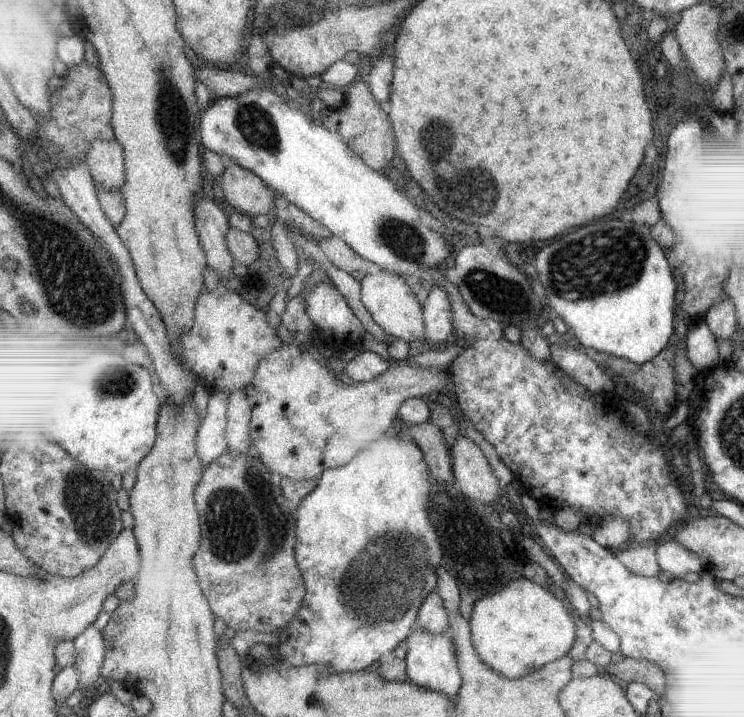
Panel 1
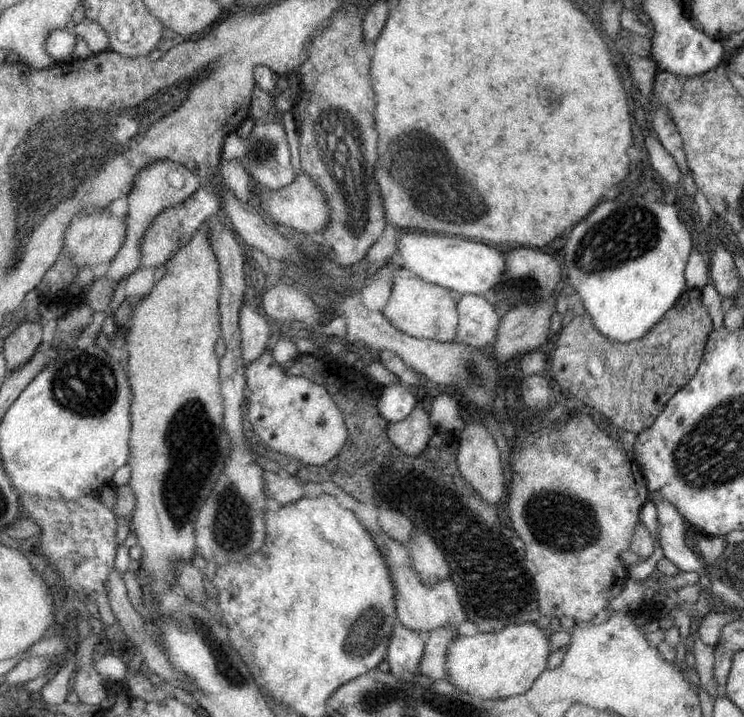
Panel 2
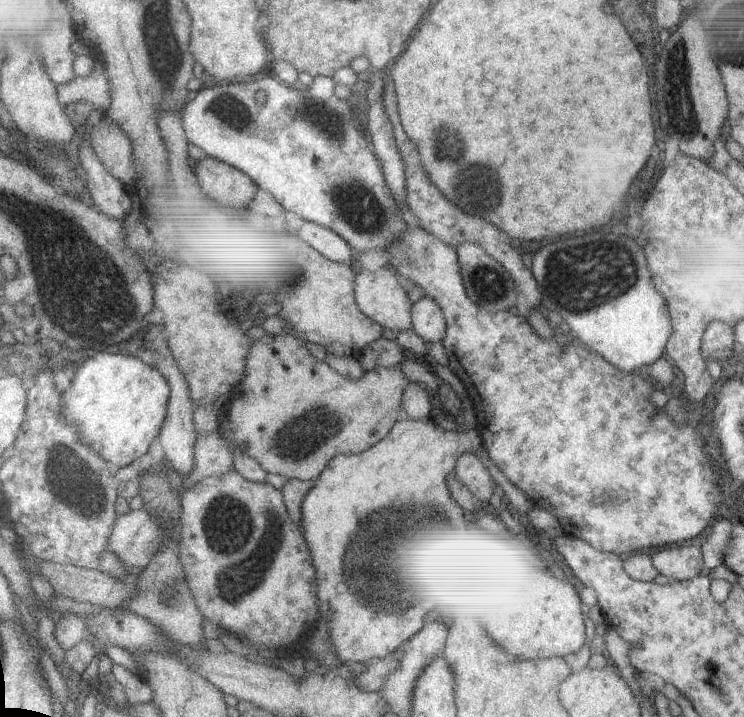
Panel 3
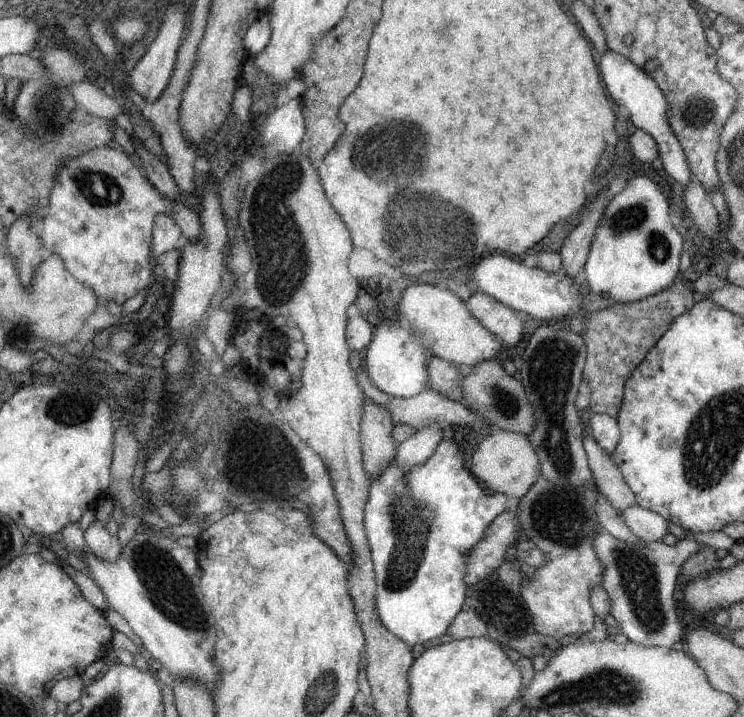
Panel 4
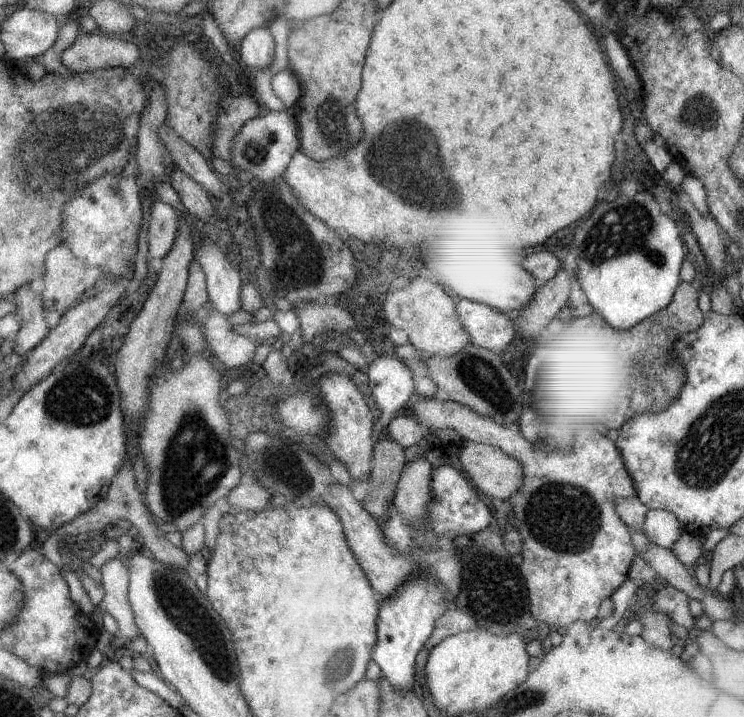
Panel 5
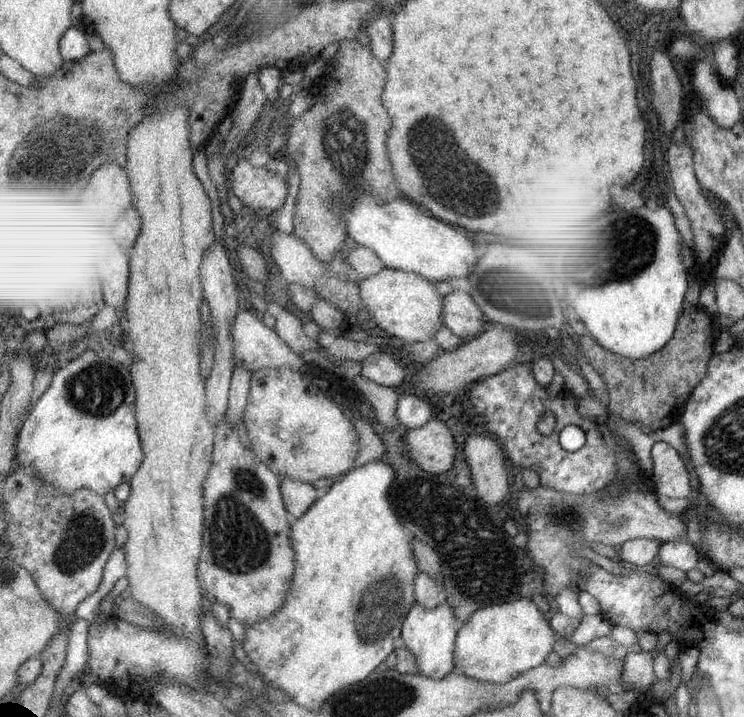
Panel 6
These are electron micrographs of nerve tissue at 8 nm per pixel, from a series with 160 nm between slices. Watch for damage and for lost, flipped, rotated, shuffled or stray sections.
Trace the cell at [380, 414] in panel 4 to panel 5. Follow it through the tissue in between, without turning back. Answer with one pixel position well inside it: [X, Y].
[389, 458]

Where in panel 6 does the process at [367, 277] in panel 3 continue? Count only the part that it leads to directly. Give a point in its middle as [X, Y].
[403, 304]

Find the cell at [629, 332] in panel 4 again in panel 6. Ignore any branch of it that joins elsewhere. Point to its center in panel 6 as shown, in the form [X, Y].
[656, 389]

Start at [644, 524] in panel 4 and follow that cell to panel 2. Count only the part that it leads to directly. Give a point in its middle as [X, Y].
[670, 524]

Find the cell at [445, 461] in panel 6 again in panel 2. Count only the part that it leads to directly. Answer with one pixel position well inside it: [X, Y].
[410, 435]

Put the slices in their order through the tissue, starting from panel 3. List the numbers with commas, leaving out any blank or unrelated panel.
3, 1, 6, 2, 5, 4

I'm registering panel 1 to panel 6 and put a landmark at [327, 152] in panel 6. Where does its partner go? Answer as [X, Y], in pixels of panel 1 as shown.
[331, 161]

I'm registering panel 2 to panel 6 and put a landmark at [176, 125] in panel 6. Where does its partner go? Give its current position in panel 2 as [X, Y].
[178, 134]

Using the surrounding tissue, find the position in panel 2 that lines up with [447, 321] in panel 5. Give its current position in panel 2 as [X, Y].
[454, 320]

